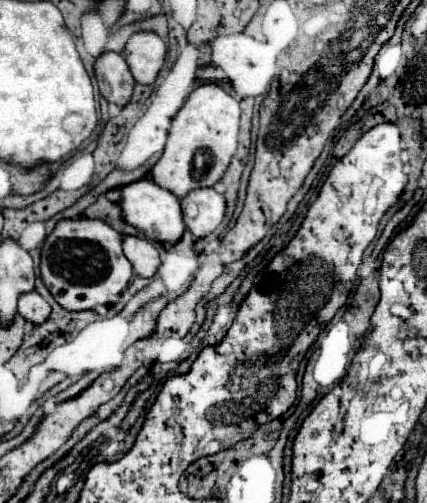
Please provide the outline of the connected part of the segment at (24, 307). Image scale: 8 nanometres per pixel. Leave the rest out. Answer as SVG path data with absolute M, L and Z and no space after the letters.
M29 292L29 294L21 294L17 302L17 310L31 324L41 324L47 320L51 306L37 292Z

